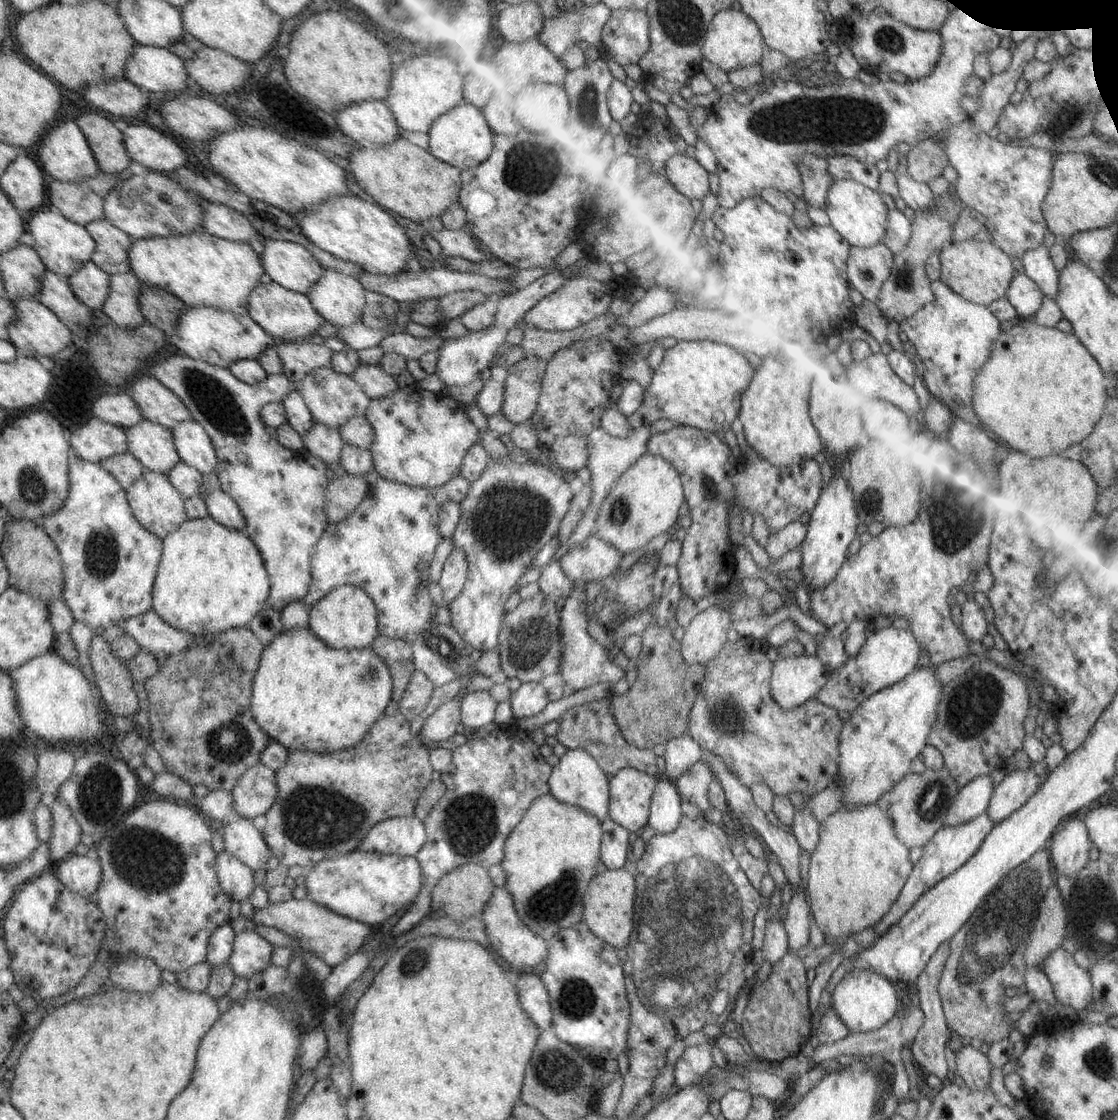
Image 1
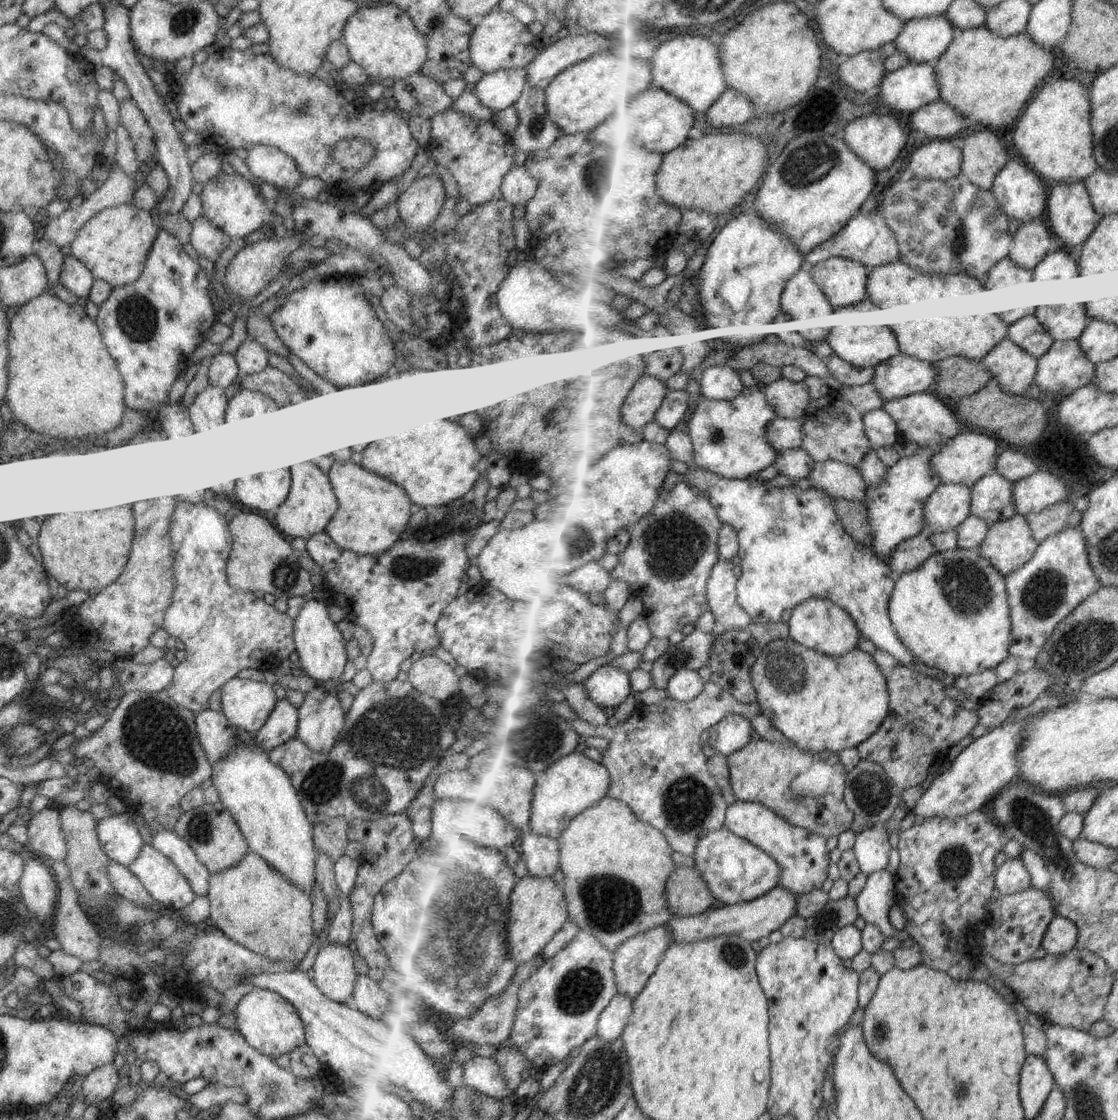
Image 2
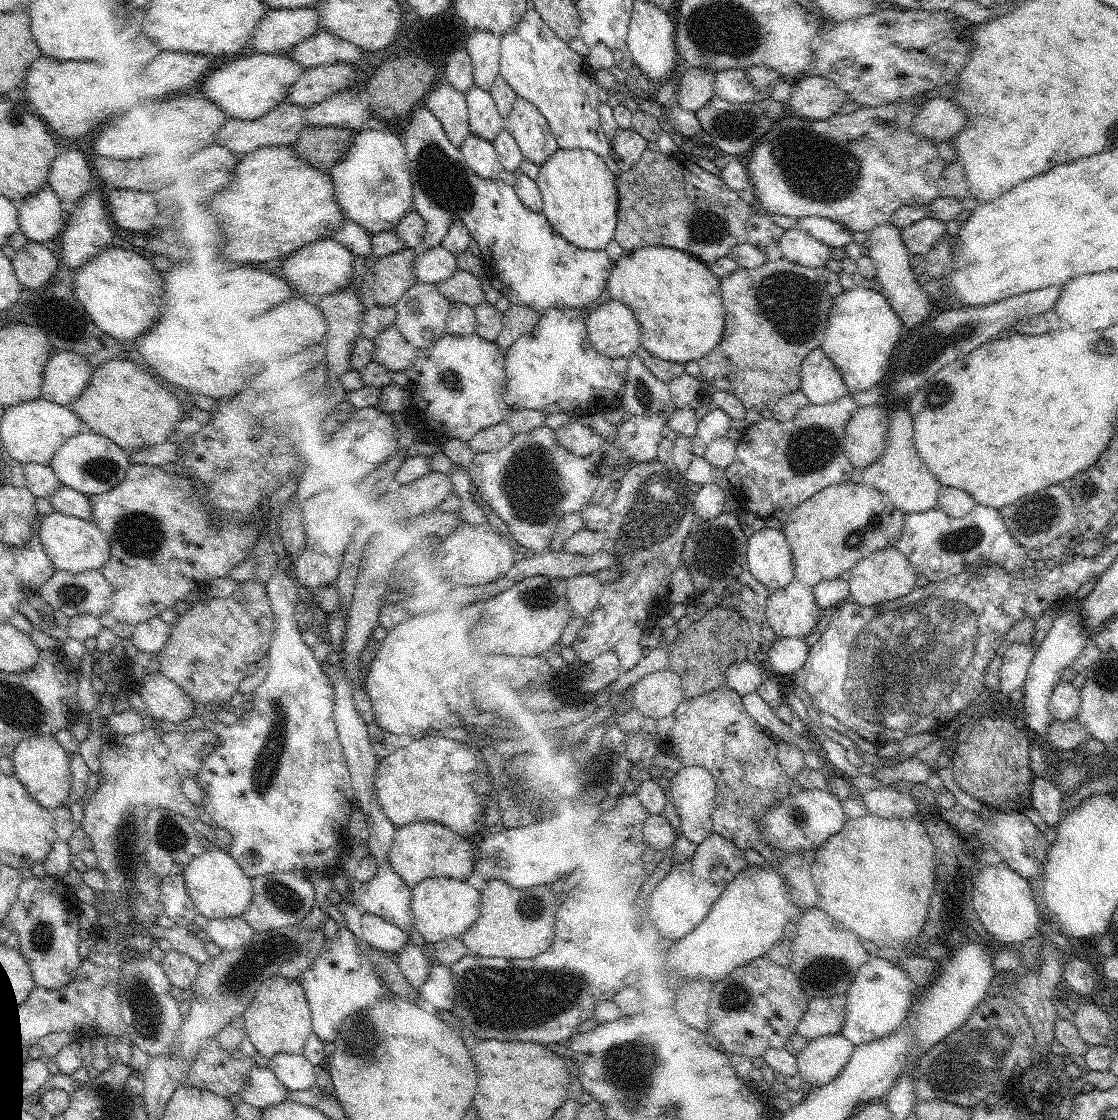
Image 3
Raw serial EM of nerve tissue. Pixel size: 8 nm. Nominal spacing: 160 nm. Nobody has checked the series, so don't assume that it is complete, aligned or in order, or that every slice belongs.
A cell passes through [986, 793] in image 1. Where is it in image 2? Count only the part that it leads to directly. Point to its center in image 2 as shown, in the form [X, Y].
[166, 841]

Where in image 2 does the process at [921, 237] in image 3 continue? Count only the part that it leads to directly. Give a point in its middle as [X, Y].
[847, 942]

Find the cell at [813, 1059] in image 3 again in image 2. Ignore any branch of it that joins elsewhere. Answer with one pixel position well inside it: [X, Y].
[118, 835]

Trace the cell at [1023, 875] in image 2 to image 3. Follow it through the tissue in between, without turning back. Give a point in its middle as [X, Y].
[816, 100]

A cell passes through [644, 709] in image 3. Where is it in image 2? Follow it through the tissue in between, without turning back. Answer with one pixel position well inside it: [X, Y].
[431, 677]

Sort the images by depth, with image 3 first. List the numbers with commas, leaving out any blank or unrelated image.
3, 1, 2

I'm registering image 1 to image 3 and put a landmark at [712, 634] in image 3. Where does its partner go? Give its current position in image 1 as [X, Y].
[646, 701]

